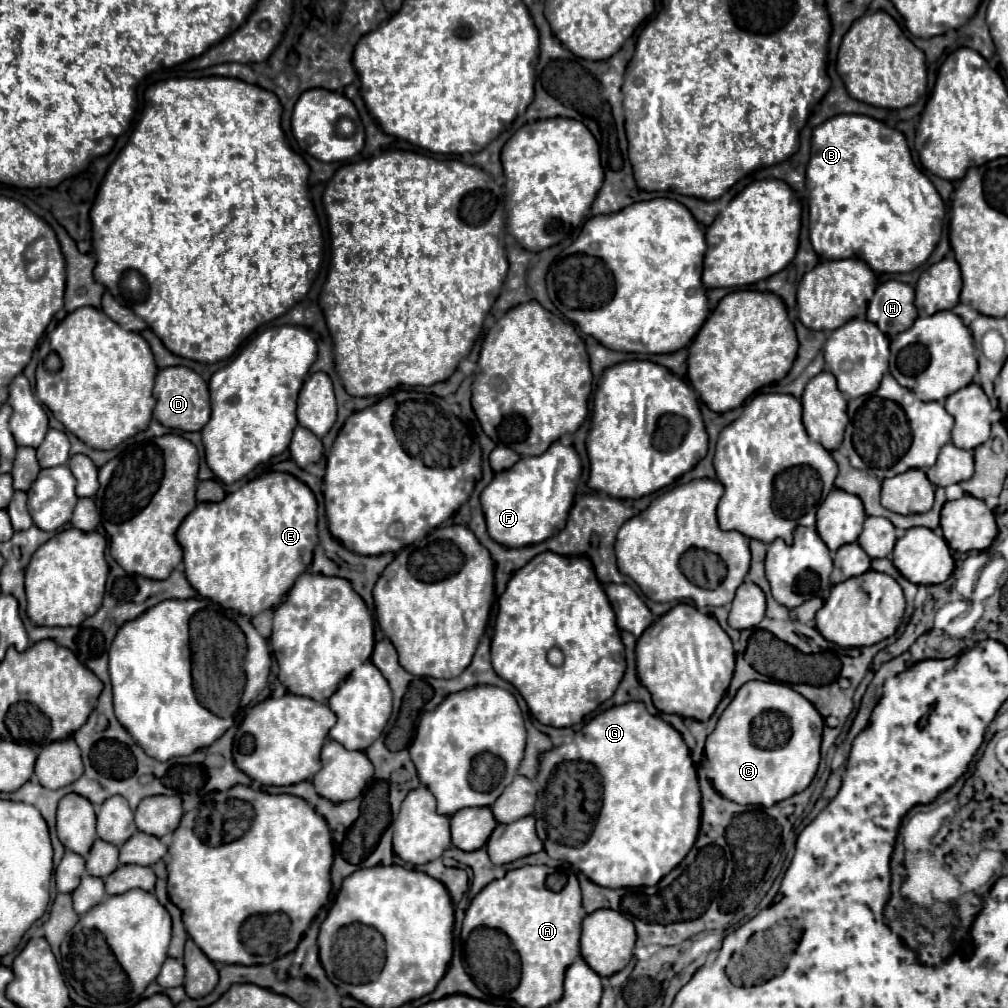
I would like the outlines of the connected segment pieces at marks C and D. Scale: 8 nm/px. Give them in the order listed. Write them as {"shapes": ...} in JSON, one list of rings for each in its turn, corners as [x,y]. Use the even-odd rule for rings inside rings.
{"shapes":[[[[751,680],[721,714],[705,742],[705,770],[715,790],[735,802],[771,808],[803,792],[819,766],[823,718],[799,692],[787,684]]],[[[171,366],[157,372],[153,396],[157,400],[157,406],[153,410],[153,418],[159,420],[167,428],[177,428],[183,432],[197,432],[201,430],[211,416],[209,408],[209,390],[207,384],[199,374],[195,374],[191,368],[185,366]]]]}

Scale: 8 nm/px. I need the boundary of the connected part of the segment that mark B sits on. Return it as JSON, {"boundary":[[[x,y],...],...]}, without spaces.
{"boundary":[[[839,114],[835,118],[829,118],[821,126],[817,126],[813,130],[813,138],[811,138],[811,158],[807,164],[807,176],[805,178],[807,178],[807,190],[809,190],[809,236],[811,236],[811,244],[813,244],[815,252],[821,258],[827,258],[827,260],[859,258],[859,260],[867,262],[871,266],[871,270],[875,270],[875,272],[887,272],[887,274],[911,272],[911,270],[919,268],[931,256],[933,248],[937,246],[937,242],[941,238],[945,206],[943,206],[939,192],[935,190],[931,180],[913,164],[905,136],[897,128],[891,128],[891,126],[887,126],[875,118],[861,116],[861,114]]]}

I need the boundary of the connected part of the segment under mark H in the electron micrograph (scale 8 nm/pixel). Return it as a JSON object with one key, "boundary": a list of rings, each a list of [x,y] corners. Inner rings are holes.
{"boundary":[[[897,280],[883,282],[869,302],[866,317],[885,336],[893,338],[915,322],[917,308],[913,298],[915,290],[909,284]]]}

